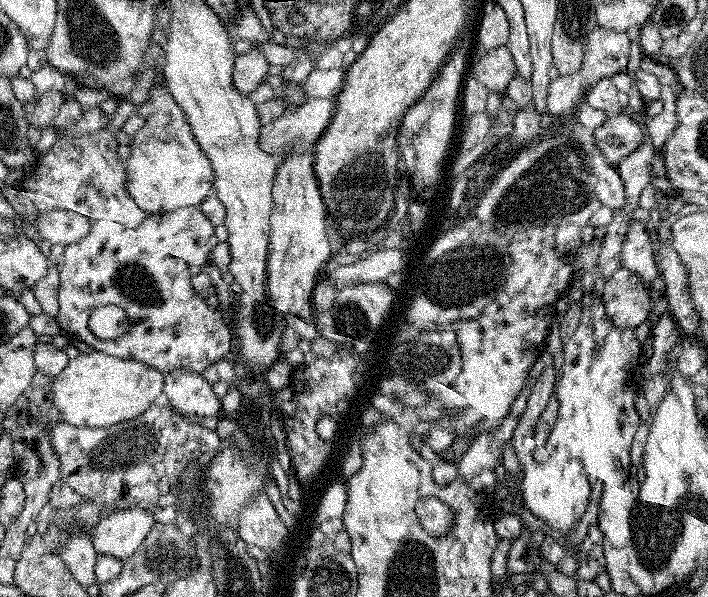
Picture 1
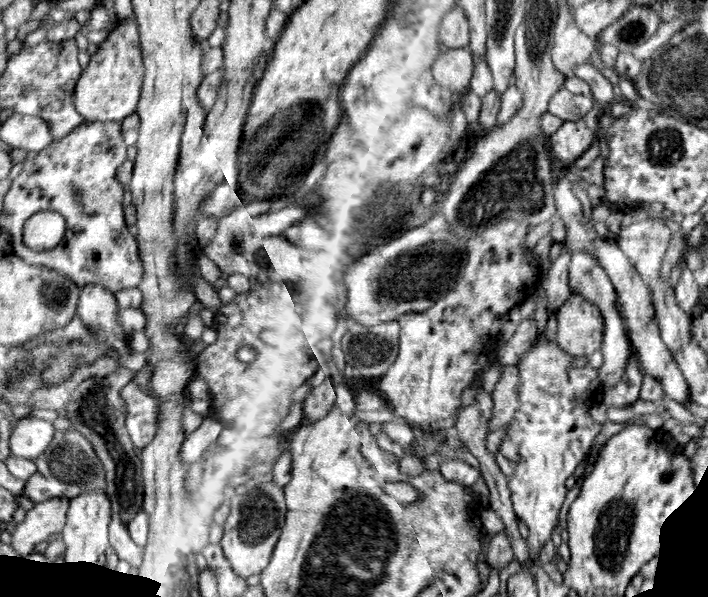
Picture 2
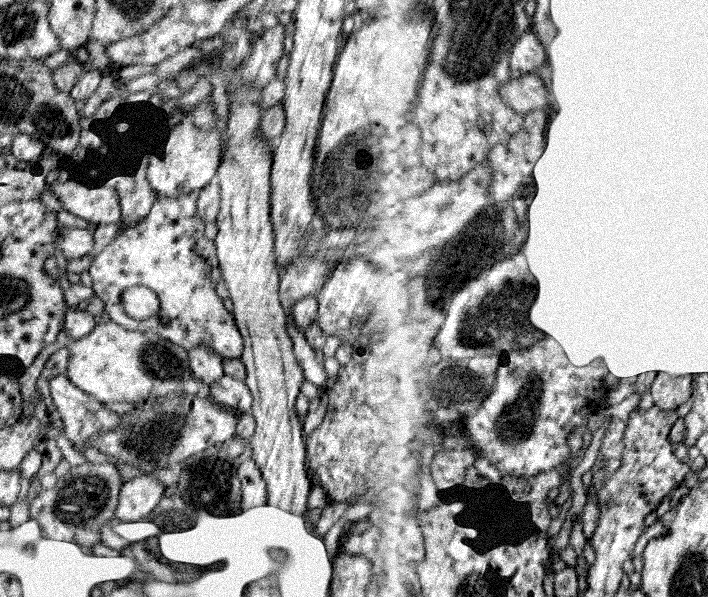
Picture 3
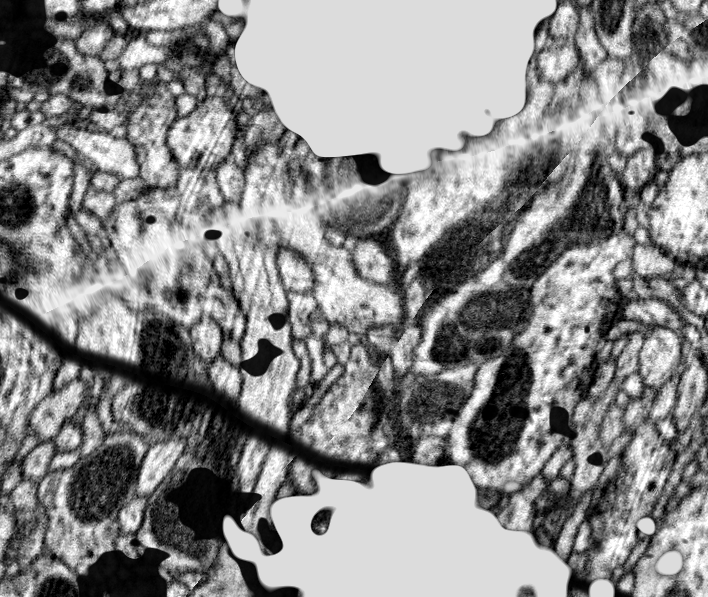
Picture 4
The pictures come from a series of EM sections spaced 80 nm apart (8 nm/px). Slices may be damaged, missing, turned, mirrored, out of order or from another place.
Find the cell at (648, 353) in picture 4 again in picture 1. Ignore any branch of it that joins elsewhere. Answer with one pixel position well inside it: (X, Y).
(625, 300)

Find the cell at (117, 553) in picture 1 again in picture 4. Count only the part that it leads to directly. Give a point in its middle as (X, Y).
(157, 462)

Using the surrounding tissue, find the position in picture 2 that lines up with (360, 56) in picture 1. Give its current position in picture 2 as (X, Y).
(307, 4)

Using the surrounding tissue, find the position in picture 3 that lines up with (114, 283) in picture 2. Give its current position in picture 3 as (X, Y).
(224, 357)

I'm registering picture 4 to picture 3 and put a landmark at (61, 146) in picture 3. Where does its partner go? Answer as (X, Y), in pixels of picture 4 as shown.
(88, 102)

